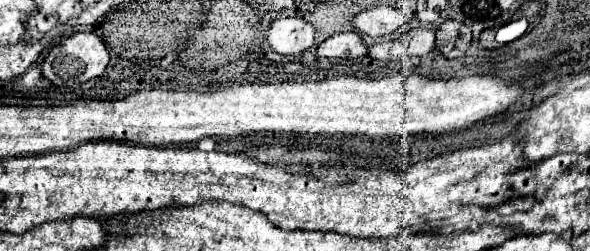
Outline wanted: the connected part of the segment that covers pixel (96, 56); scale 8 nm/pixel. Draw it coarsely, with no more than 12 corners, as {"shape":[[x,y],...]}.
{"shape":[[90,32],[64,38],[50,50],[42,74],[52,66],[84,66],[80,82],[102,76],[110,54]]}

